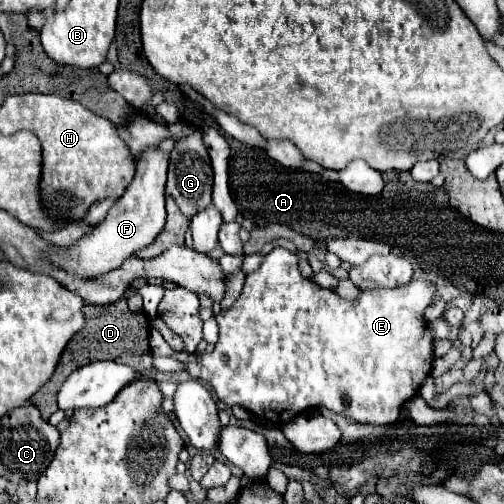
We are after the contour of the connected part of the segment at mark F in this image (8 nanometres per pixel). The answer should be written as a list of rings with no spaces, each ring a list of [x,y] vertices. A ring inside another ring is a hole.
[[[150,149],[150,153],[142,153],[136,161],[136,177],[128,185],[126,193],[118,199],[118,205],[110,209],[106,221],[94,227],[94,233],[82,237],[80,245],[74,249],[62,249],[62,255],[50,255],[50,259],[64,267],[66,271],[76,273],[78,277],[98,277],[108,273],[124,263],[126,257],[134,255],[142,247],[150,245],[154,237],[162,231],[166,221],[164,209],[164,187],[166,187],[166,169],[168,157],[160,149]]]

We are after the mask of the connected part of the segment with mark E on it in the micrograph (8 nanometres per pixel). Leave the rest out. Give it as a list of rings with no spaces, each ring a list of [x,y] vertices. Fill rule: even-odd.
[[[274,247],[262,261],[262,265],[246,275],[246,283],[244,289],[240,293],[240,297],[234,301],[234,305],[222,313],[218,313],[218,327],[220,327],[220,337],[214,345],[214,351],[208,353],[196,353],[196,359],[186,363],[186,371],[192,377],[204,379],[212,385],[214,393],[218,395],[218,399],[226,405],[240,405],[246,411],[250,411],[256,417],[264,417],[276,425],[286,425],[288,421],[292,421],[296,415],[300,415],[304,409],[310,407],[326,407],[332,413],[344,415],[354,423],[376,423],[376,425],[388,425],[388,423],[396,423],[398,415],[400,415],[400,407],[410,401],[412,397],[418,395],[424,379],[430,375],[432,371],[432,363],[434,363],[434,337],[432,337],[432,329],[428,327],[428,321],[424,319],[424,311],[428,305],[432,305],[434,295],[438,291],[438,285],[432,281],[410,281],[408,285],[402,287],[394,287],[394,289],[364,289],[360,291],[360,295],[356,299],[344,299],[340,297],[334,289],[324,289],[318,283],[314,283],[312,279],[306,279],[300,275],[298,271],[298,259],[282,247]]]

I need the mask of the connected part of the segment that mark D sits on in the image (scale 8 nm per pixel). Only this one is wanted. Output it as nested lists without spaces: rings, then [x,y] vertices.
[[[126,299],[118,301],[114,305],[106,305],[106,307],[96,307],[96,305],[84,305],[84,327],[68,341],[54,375],[50,377],[50,381],[30,397],[30,403],[34,407],[40,409],[42,419],[48,419],[56,409],[56,393],[62,387],[62,381],[78,367],[88,365],[92,361],[112,361],[118,359],[124,353],[132,353],[132,355],[144,355],[150,351],[148,345],[148,337],[150,337],[150,319],[146,313],[134,313],[128,309]]]

